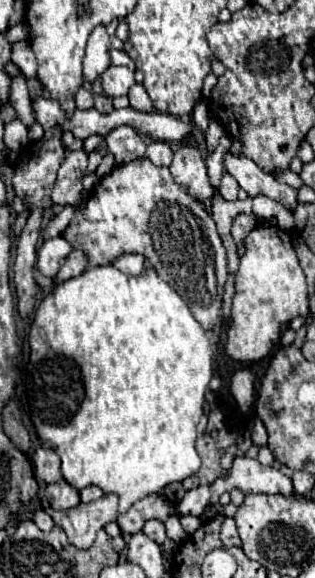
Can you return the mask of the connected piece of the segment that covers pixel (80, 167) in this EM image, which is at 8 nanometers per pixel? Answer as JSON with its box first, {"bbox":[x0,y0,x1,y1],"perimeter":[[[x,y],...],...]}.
{"bbox":[51,149,89,209],"perimeter":[[[85,149],[67,153],[65,161],[59,167],[57,181],[55,181],[55,187],[51,193],[53,203],[57,203],[61,207],[71,205],[75,209],[81,209],[85,205],[81,179],[87,171],[87,157],[89,157],[89,153]]]}

